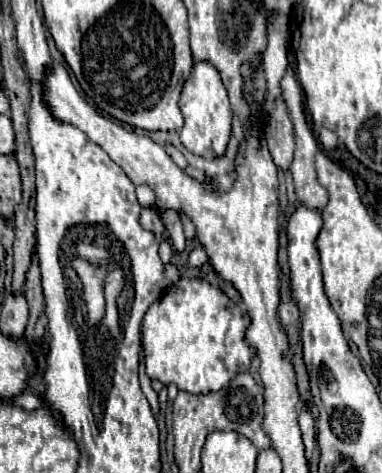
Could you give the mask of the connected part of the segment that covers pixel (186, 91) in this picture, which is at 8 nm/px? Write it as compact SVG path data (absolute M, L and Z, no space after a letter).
M196 62L192 66L192 72L182 86L178 106L180 106L180 112L184 116L184 128L180 132L182 144L190 152L194 152L202 158L220 158L226 152L226 144L230 138L232 112L230 112L226 88L220 80L220 74L216 72L216 68L212 64Z

